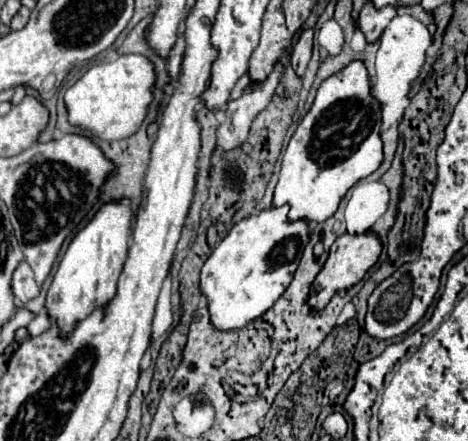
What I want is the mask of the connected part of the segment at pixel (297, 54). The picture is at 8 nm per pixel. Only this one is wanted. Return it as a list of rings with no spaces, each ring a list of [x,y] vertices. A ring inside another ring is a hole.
[[[312,29],[304,31],[304,33],[300,35],[300,39],[298,39],[298,43],[294,45],[292,55],[290,55],[292,69],[296,71],[298,77],[304,75],[304,69],[306,69],[306,65],[308,65],[308,61],[310,61],[310,53],[312,53],[312,33],[314,33]]]

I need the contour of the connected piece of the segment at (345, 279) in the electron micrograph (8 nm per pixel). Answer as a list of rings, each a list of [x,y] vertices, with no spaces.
[[[362,233],[362,235],[340,235],[328,253],[328,259],[324,263],[324,267],[318,271],[314,283],[312,283],[312,291],[308,295],[308,305],[312,307],[312,311],[320,311],[328,305],[328,301],[342,289],[350,289],[352,285],[356,285],[366,271],[378,261],[378,255],[382,251],[382,245],[378,241],[378,237],[374,233]]]

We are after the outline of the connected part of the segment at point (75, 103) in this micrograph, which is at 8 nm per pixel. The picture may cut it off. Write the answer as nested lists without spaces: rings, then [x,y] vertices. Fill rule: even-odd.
[[[120,55],[114,61],[92,65],[64,93],[68,121],[70,125],[82,127],[104,141],[130,137],[136,133],[148,113],[148,103],[152,101],[152,85],[154,67],[142,55]]]

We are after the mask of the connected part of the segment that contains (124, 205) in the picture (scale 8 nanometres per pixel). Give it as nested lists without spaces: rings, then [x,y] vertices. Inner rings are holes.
[[[130,199],[100,205],[96,215],[70,241],[48,289],[48,315],[56,319],[62,335],[70,335],[78,321],[86,319],[96,307],[106,305],[116,295],[116,283],[124,267],[132,235],[134,211]]]

